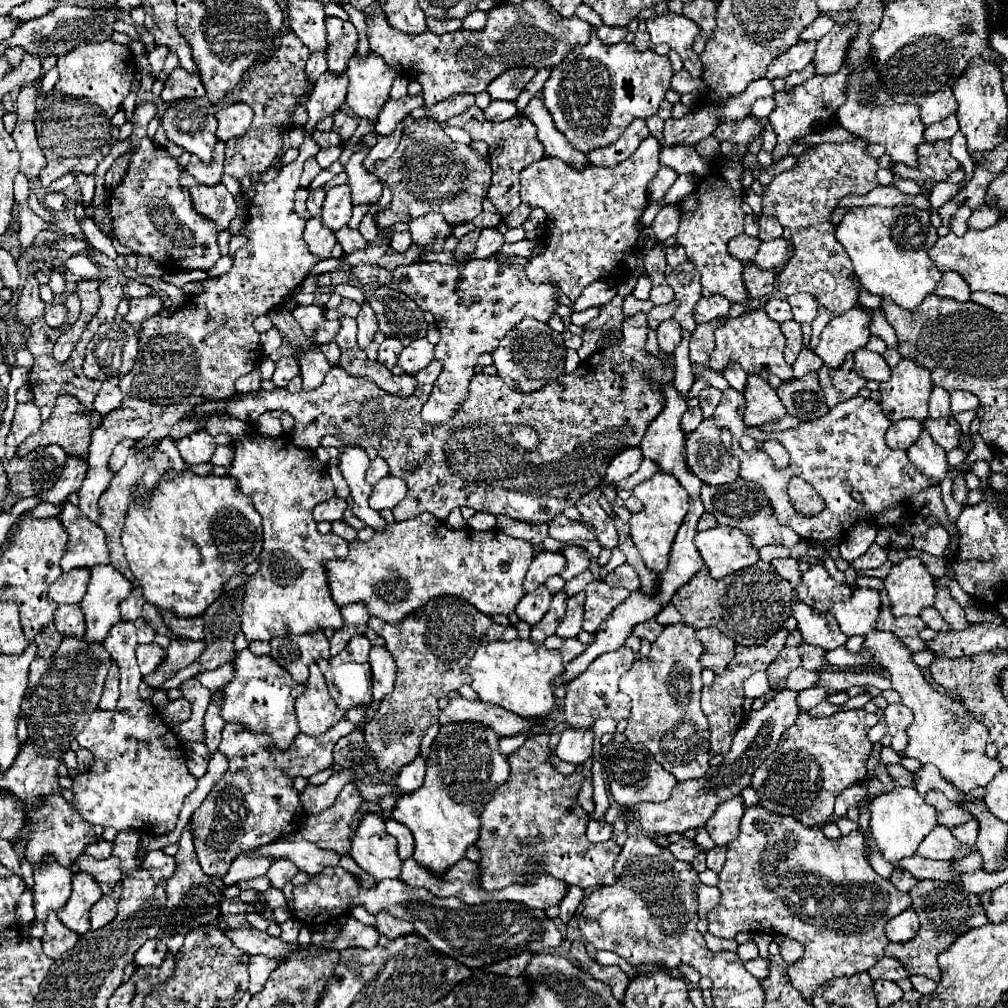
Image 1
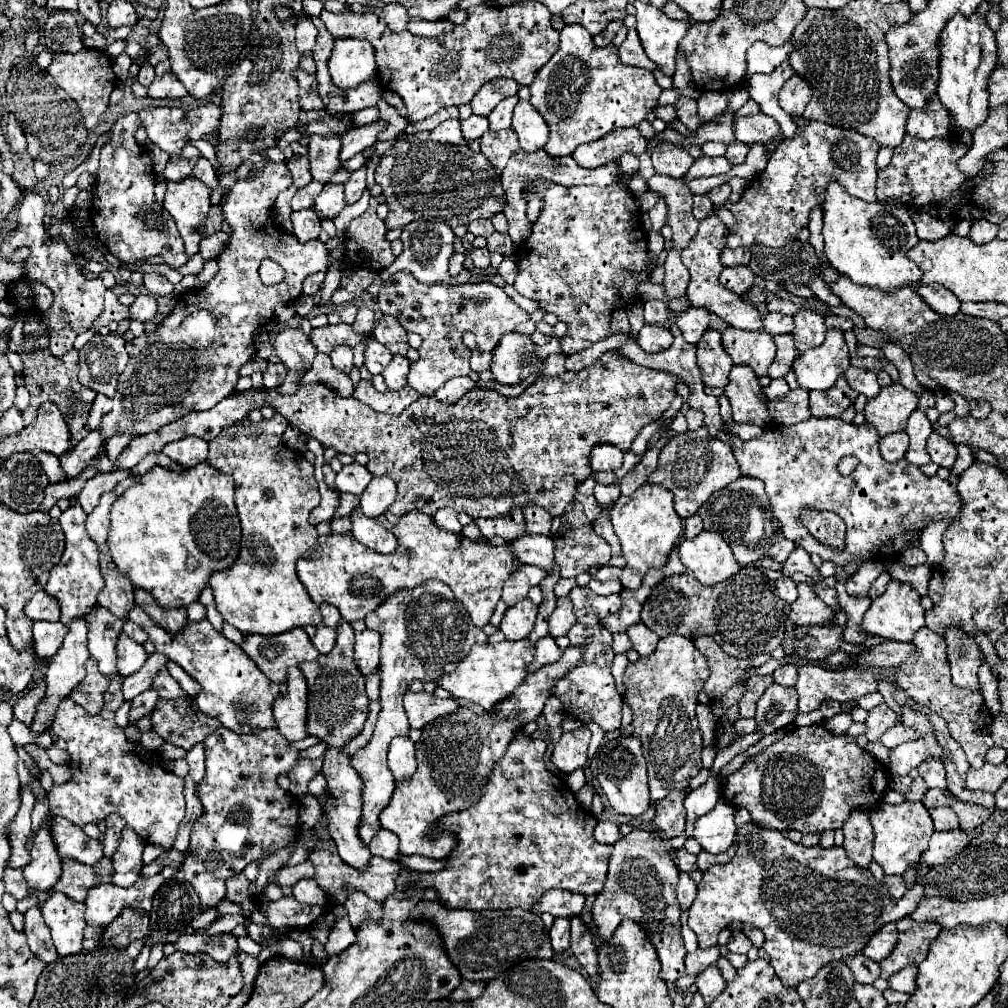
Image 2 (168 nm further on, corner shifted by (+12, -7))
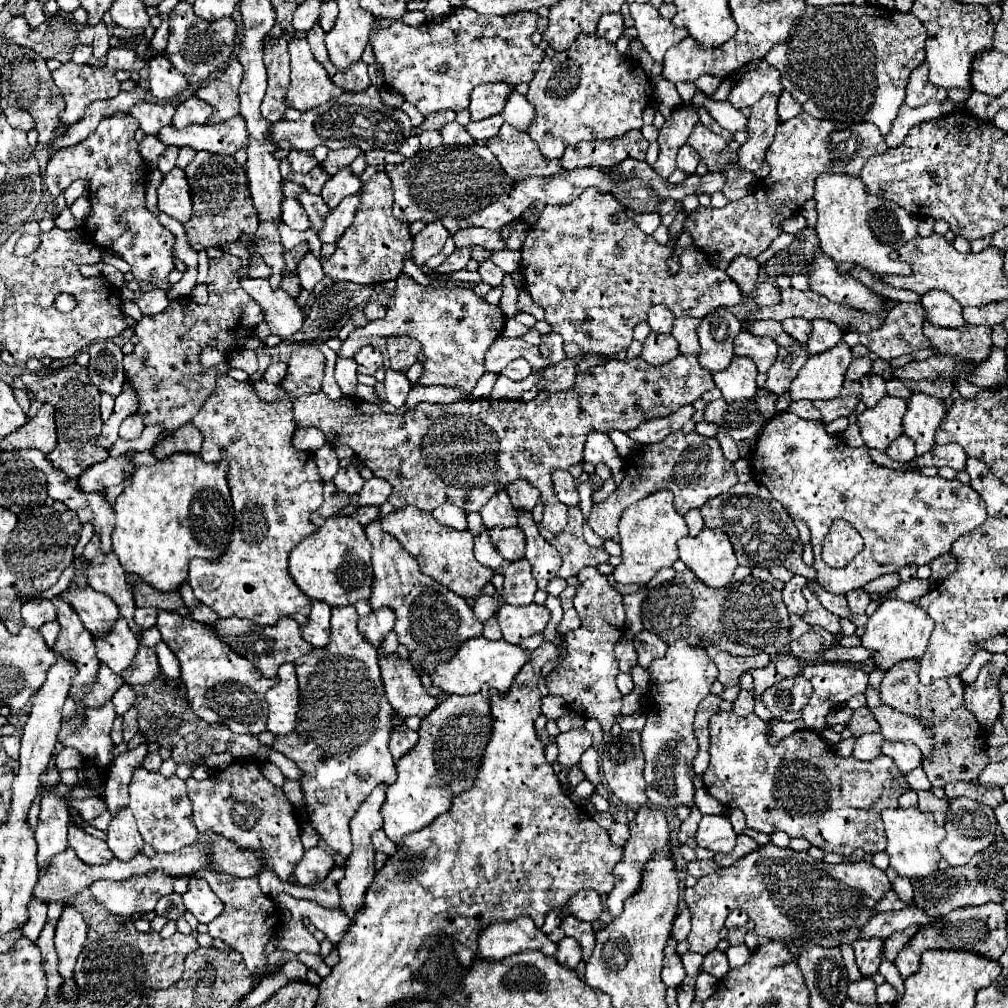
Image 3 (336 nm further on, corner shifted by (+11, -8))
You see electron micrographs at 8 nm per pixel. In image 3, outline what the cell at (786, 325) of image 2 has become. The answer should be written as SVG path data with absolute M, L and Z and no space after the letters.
M785 319L785 321L781 321L781 325L799 343L807 343L807 339L811 335L811 329L813 329L811 323L805 321L805 319Z

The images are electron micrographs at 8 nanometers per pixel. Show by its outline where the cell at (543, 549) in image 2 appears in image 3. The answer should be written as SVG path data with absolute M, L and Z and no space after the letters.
M519 527L489 529L489 537L497 553L507 561L519 561L525 553L525 537Z

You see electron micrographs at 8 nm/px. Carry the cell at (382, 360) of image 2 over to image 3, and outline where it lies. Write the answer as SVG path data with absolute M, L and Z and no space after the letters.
M361 347L353 359L357 363L357 371L363 375L373 375L383 365L383 355L377 347Z

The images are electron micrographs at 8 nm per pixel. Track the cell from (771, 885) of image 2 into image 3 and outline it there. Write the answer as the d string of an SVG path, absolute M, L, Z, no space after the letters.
M769 843L749 853L749 857L739 859L735 865L701 877L695 887L685 889L683 899L691 909L689 951L701 955L715 951L719 931L733 907L747 911L749 919L755 921L755 935L785 943L793 957L797 957L801 939L809 939L809 943L821 947L853 943L889 889L891 883L885 871L879 871L871 863L827 865L815 861L809 853L795 853Z

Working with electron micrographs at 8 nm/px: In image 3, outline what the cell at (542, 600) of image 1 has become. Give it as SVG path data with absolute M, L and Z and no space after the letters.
M537 603L523 605L523 607L501 605L497 615L499 615L503 639L507 639L509 643L521 643L531 635L543 633L545 625L551 619L551 611Z

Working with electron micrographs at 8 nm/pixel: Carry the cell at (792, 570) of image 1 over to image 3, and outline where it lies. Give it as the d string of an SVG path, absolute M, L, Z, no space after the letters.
M795 575L789 583L785 583L785 589L783 589L783 603L785 603L785 607L789 609L789 613L795 613L799 617L803 617L807 613L807 601L805 601L805 597L801 593L805 583L807 583L805 577Z

